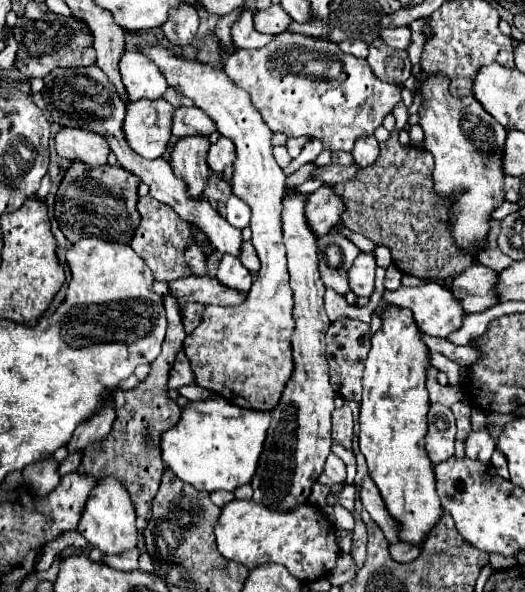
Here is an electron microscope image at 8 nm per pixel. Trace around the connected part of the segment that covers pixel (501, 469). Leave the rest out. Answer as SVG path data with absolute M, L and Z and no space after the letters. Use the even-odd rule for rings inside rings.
M495 451L493 453L493 457L491 457L491 465L495 467L495 471L497 471L497 475L501 475L503 479L509 479L509 471L507 471L507 459L499 453L499 451Z

